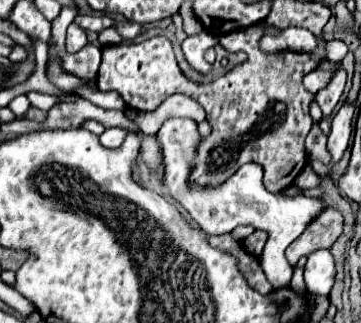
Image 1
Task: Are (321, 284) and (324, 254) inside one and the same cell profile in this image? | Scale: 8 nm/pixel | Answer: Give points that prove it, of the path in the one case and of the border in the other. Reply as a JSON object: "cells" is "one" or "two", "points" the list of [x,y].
{"cells":"one","points":[[318,269]]}

